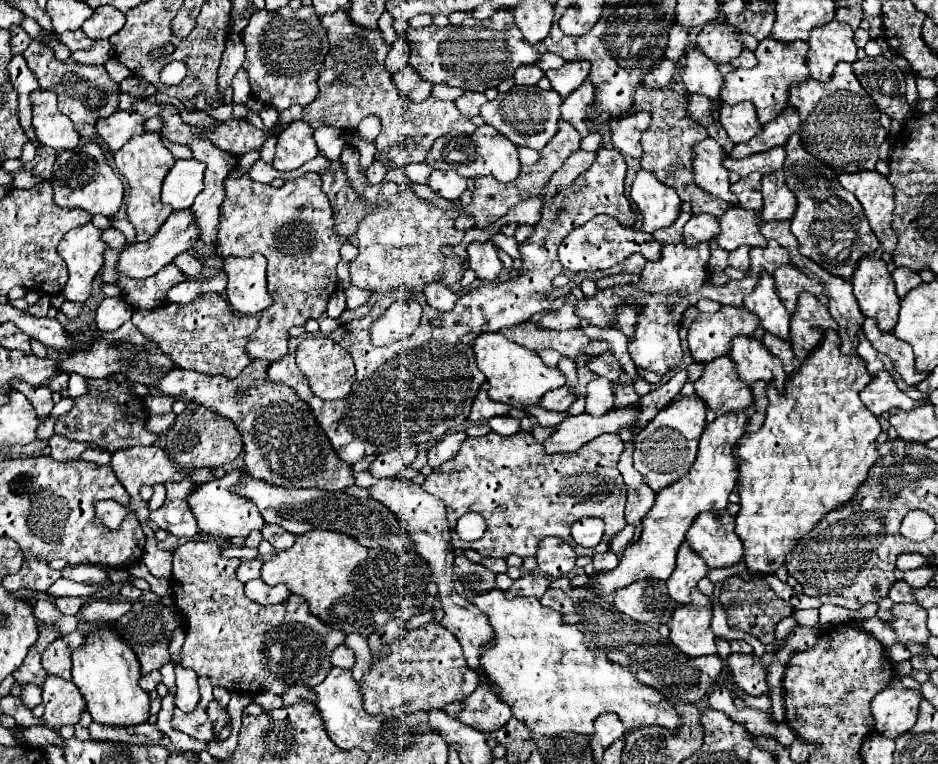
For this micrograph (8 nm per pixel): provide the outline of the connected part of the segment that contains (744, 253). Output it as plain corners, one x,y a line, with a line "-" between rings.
743,245
743,247
735,249
735,251
731,251
727,263
729,263
729,267
735,267
735,269
743,269
743,271
747,271
747,269
749,269
749,247

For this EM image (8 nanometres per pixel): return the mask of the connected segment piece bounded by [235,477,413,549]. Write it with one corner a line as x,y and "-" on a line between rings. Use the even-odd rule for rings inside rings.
247,477
239,487
237,493
245,495
251,501
257,501
257,509
267,523
281,525
285,531
293,535
303,535
311,529
331,529
341,531
345,535
355,537
365,547
389,547
389,549
413,549
413,541
407,539
407,531
399,525
395,513
391,513
385,505
375,499
355,499
345,491
329,493
319,489
285,489
273,487
259,479

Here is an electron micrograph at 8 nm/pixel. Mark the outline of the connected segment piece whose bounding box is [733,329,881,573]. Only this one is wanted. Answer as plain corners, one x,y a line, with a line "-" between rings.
833,329
823,333
819,347
811,351
805,363
787,375
785,389
779,393
775,383
767,385
767,415
757,433
749,433
735,445
733,455
739,463
739,513
735,517
735,533
743,541
745,563
751,573
775,573
795,541
805,535
825,513
847,503
857,487
865,481
869,467
877,461
877,435
881,425
877,417
863,405
859,393
871,383
873,375
859,355
843,355
839,351
839,335

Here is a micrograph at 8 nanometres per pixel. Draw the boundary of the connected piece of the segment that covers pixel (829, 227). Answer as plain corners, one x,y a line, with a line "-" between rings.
793,133
789,137
785,151
787,151
787,159
783,163
785,181
787,187
797,197
797,209
791,219
791,231
799,241
801,255
813,259
831,275
851,279
855,261
859,261
859,257
879,247
879,241
873,235
859,201
855,199
853,193
845,191
839,185
839,179
831,167
817,161
803,149
799,133

